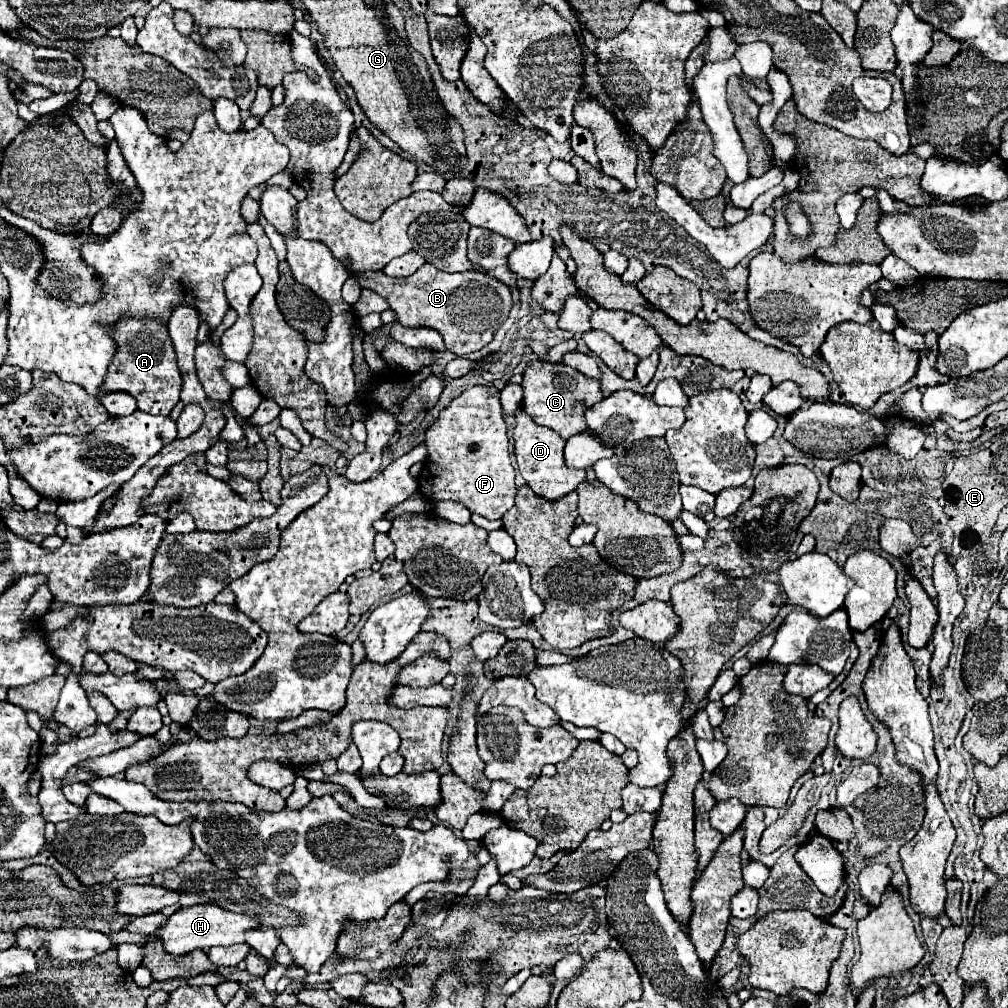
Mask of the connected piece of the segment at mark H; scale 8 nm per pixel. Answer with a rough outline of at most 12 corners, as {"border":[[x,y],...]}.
{"border":[[215,904],[177,910],[155,936],[167,952],[241,944],[265,930]]}

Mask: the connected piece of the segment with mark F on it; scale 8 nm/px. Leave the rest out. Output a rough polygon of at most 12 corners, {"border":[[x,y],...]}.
{"border":[[495,386],[425,430],[427,502],[499,520],[515,470]]}

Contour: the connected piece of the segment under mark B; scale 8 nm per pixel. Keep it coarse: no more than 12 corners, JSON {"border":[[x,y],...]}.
{"border":[[423,264],[407,278],[357,274],[405,328],[425,326],[465,356],[513,306],[479,270]]}

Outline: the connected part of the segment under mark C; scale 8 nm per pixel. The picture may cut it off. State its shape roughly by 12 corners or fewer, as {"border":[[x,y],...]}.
{"border":[[533,360],[523,372],[523,410],[569,438],[601,384]]}

